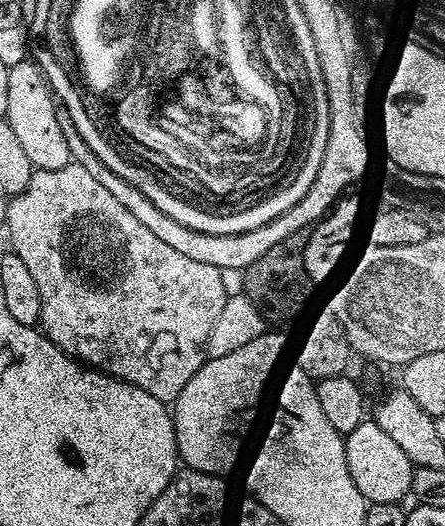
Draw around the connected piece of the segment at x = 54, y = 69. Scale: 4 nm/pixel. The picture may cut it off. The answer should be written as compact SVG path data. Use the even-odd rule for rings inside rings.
M41 41L31 42L28 47L28 55L44 73L50 86L50 92L60 104L61 110L66 111L68 117L72 117L72 125L76 125L76 133L80 133L84 145L88 145L88 149L92 149L92 153L96 153L98 160L108 169L112 169L112 173L116 173L116 177L120 177L124 181L128 181L128 185L140 189L140 193L144 193L144 197L148 197L148 201L152 201L152 205L156 205L156 209L160 209L160 213L168 213L168 217L172 217L172 221L180 221L180 225L186 227L186 221L181 220L186 215L186 211L192 210L193 206L180 201L180 197L172 197L172 193L168 193L168 189L160 189L160 185L156 185L152 181L152 177L148 173L144 173L144 169L136 169L136 165L128 165L128 161L124 161L120 157L120 153L116 153L116 149L112 149L112 145L108 145L108 141L98 132L96 125L92 125L91 108L86 108L81 93L74 88L73 81L66 76L65 70L67 68L58 63L56 57L52 57L52 53L48 53L45 43Z

